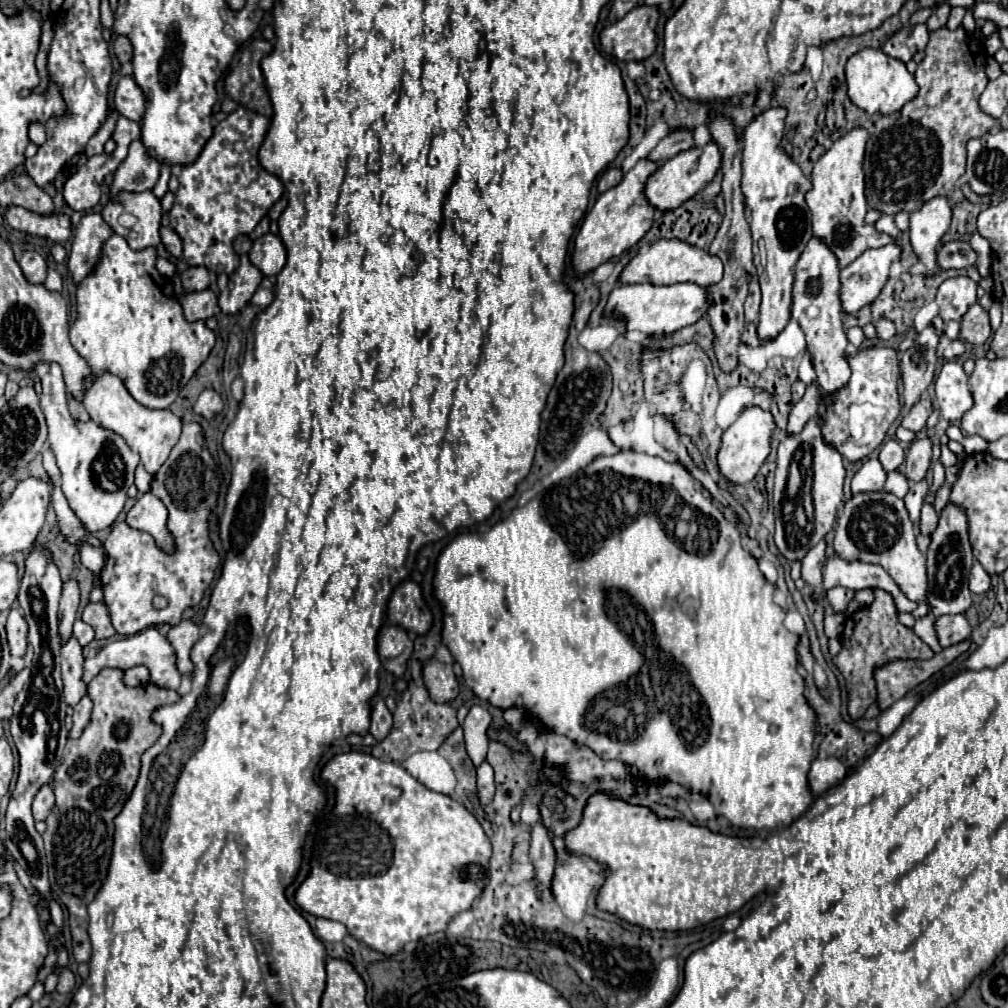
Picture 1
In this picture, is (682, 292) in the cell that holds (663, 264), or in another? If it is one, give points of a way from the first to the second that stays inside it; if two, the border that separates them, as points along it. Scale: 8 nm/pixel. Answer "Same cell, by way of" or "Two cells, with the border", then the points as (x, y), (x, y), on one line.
Two cells, with the border (620, 284), (651, 283), (651, 285), (665, 286), (689, 282), (697, 283), (697, 285), (702, 285), (703, 287), (708, 288)

